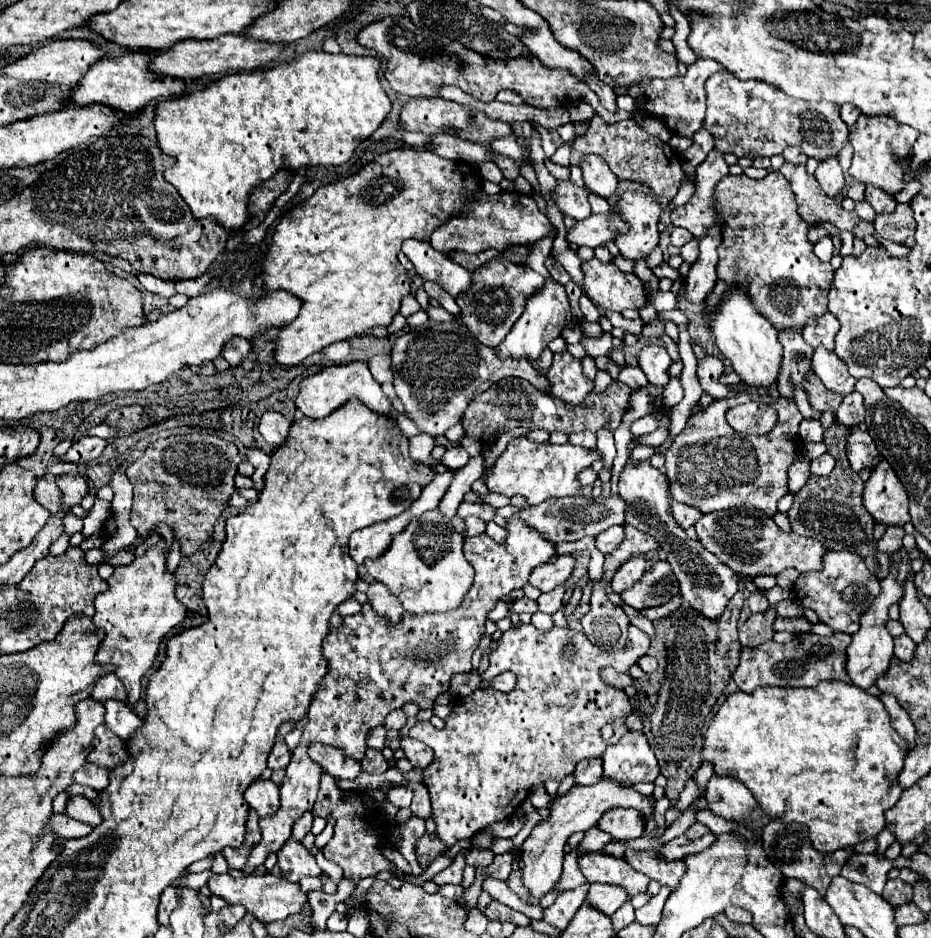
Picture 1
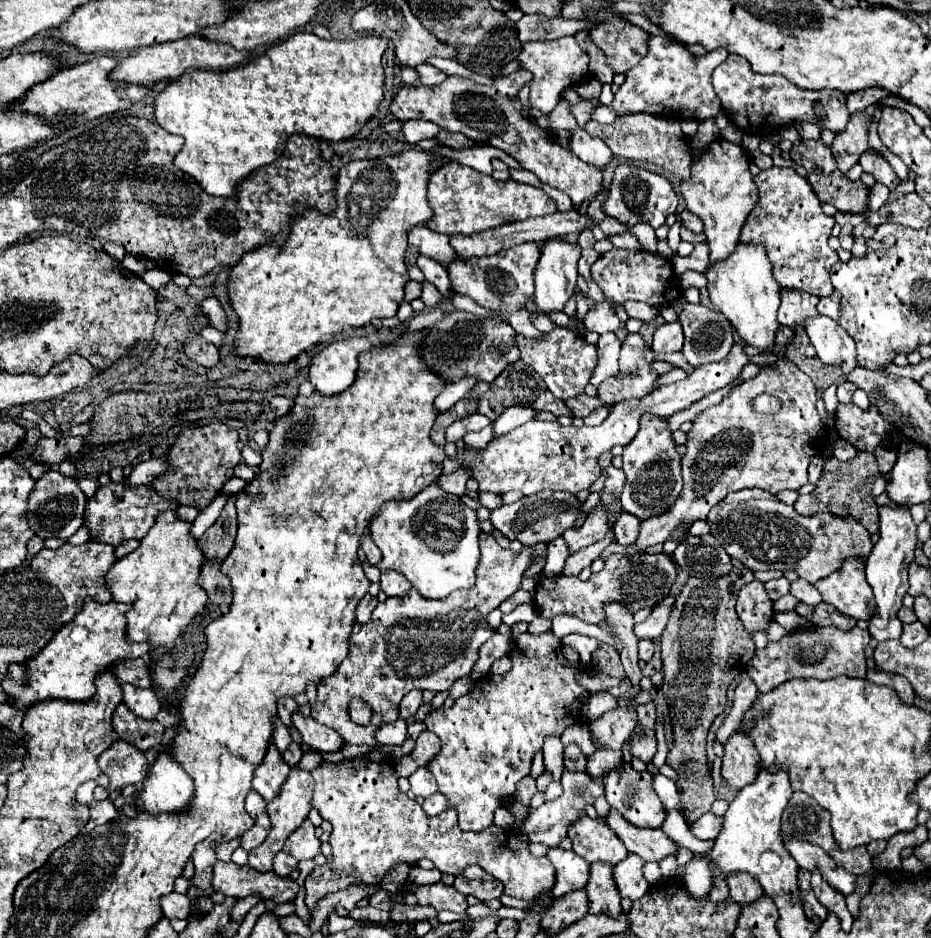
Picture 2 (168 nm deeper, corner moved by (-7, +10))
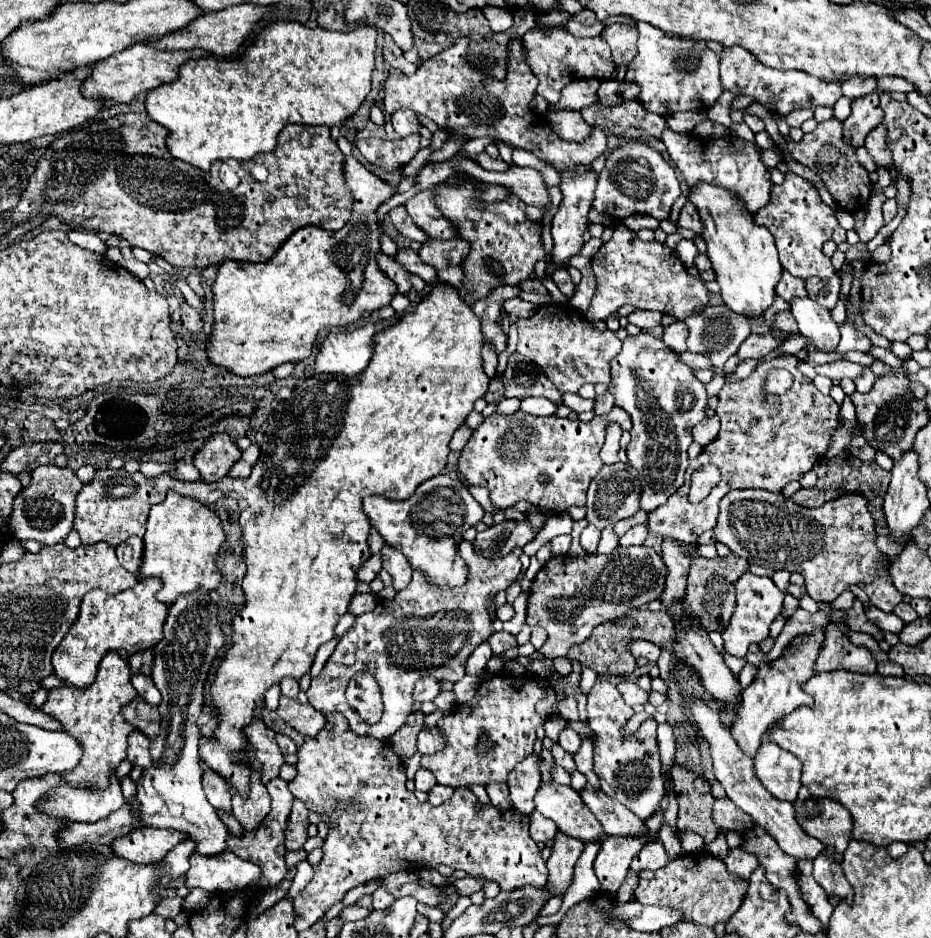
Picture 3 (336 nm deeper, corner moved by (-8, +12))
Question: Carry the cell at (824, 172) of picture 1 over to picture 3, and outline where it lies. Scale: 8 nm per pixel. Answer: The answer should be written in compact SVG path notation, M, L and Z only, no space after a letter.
M867 94L851 104L851 114L843 122L843 140L853 148L861 148L867 134L883 122L879 94Z

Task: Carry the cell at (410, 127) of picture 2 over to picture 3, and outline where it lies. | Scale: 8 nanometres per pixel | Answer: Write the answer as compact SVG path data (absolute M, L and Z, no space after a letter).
M399 110L397 114L391 116L391 122L393 122L395 132L401 138L411 136L411 134L419 134L419 128L421 128L421 122L419 122L417 114L413 114L413 110Z

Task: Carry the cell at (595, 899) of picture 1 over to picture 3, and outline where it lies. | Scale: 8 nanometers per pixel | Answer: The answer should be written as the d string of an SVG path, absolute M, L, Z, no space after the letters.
M649 842L645 844L637 854L635 858L631 860L631 866L629 866L629 872L631 874L641 874L643 870L659 870L661 866L665 866L669 862L667 858L667 852L665 848L661 846L661 842Z

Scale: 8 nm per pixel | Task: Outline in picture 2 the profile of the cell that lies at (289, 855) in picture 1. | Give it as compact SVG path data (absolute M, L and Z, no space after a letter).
M308 818L288 836L284 852L292 854L296 860L316 858L320 854L320 840L314 836L314 826Z

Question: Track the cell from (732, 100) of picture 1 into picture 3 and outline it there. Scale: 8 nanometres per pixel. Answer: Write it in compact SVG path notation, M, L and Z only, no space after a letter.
M733 46L733 48L723 48L721 52L721 84L725 90L733 92L735 96L751 96L755 102L763 104L767 110L777 112L777 114L787 114L797 108L811 108L815 110L817 106L833 106L843 94L841 94L841 84L837 82L821 82L819 78L813 78L811 74L801 74L801 72L781 72L773 70L757 58L753 58L745 48Z

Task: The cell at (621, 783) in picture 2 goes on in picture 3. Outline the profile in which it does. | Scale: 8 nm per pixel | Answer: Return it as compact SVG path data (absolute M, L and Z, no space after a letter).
M597 680L597 684L591 688L587 696L587 720L593 732L597 734L593 770L599 776L601 790L607 796L619 800L641 820L649 820L659 810L659 804L665 796L665 786L661 780L659 748L657 748L657 738L655 738L657 722L649 718L643 722L643 726L633 736L623 738L621 728L625 726L631 714L633 710L623 702L615 684Z

